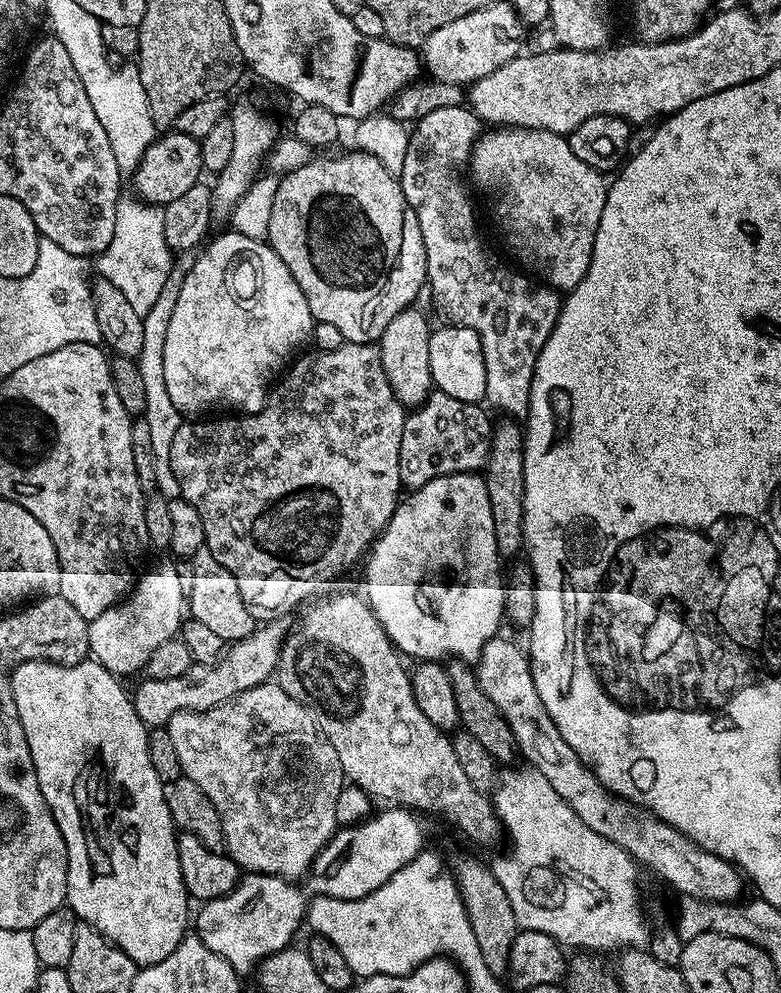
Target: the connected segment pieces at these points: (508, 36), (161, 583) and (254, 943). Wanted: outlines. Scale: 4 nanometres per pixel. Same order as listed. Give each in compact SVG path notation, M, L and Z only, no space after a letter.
M497 2L494 6L474 10L474 14L462 14L462 18L454 18L454 22L446 22L446 26L434 30L434 34L425 38L422 45L422 64L433 81L471 86L494 74L498 66L506 66L506 62L521 55L523 48L520 47L524 44L524 32L526 25L520 21L520 15L513 10L511 3Z
M164 560L145 573L143 571L128 596L89 621L89 653L117 676L141 671L155 647L179 633L185 610L186 594L179 585L176 562Z
M249 872L241 875L240 880L222 898L205 900L199 905L200 913L194 916L194 934L214 954L226 958L230 966L237 974L251 973L259 965L261 960L265 960L270 954L281 952L284 948L293 943L292 935L299 930L300 924L306 920L306 899L302 893L296 889L297 885L291 880L283 880L281 876L267 876L261 872Z

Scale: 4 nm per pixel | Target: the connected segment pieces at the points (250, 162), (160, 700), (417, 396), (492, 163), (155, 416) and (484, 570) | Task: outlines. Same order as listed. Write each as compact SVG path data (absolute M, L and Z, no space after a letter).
M240 98L229 107L228 119L233 127L233 157L224 170L215 175L212 182L212 218L224 220L236 208L236 203L255 187L261 168L268 153L280 138L275 122L268 116L262 116L257 106L248 98Z
M284 618L263 621L246 638L231 641L214 666L194 662L190 670L182 674L182 678L141 679L136 692L131 693L132 705L134 710L138 710L138 718L142 718L142 722L147 724L149 729L163 728L174 714L205 712L254 686L269 683L280 661L280 648L290 631L288 622Z
M415 306L402 310L398 318L392 319L390 326L386 326L378 341L382 370L386 370L390 390L394 390L398 402L408 410L419 408L434 388L430 374L430 338L433 329L428 328L428 320L424 316L427 315Z
M496 126L488 131L481 134L472 147L470 176L472 172L478 183L488 188L497 187L492 192L496 216L502 227L516 231L516 252L520 256L532 256L532 268L537 272L535 275L549 288L576 288L590 266L594 238L602 218L602 206L606 206L609 185L605 177L586 166L582 158L576 157L567 139L559 132L511 126Z
M191 248L177 253L173 257L170 272L166 276L165 285L162 286L161 293L153 296L150 308L143 313L142 328L142 350L137 356L137 364L141 371L141 379L145 382L146 389L146 410L143 420L149 427L150 439L153 441L155 460L155 480L156 489L159 495L169 500L181 497L180 480L174 477L173 468L170 466L169 454L170 443L174 440L174 435L184 423L183 413L180 413L170 399L170 394L166 391L165 378L165 344L167 327L170 326L171 315L174 314L175 303L178 302L179 291L186 280L186 275L194 268L194 262L199 256L199 249Z
M451 472L448 476L439 476L426 482L426 486L409 491L397 503L396 513L392 515L384 531L371 545L366 556L367 560L368 569L364 572L363 595L366 597L368 605L372 607L372 612L378 618L378 622L382 622L386 634L396 645L397 652L405 657L413 656L413 661L416 662L425 660L444 662L449 658L474 662L480 656L480 651L484 649L486 642L490 642L492 637L501 631L500 620L502 624L505 619L504 589L506 584L502 579L502 568L500 572L499 562L501 563L501 561L498 559L494 542L494 518L490 518L490 494L486 494L486 482L483 475L474 472Z

